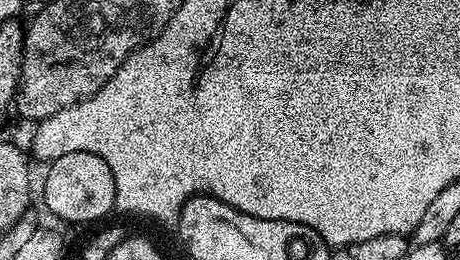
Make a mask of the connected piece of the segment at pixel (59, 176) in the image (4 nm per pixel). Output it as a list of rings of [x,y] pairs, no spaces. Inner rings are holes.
[[[68,152],[54,159],[45,167],[46,179],[42,182],[42,198],[46,206],[62,222],[94,222],[114,210],[116,184],[112,180],[112,168],[100,156],[92,152]]]

